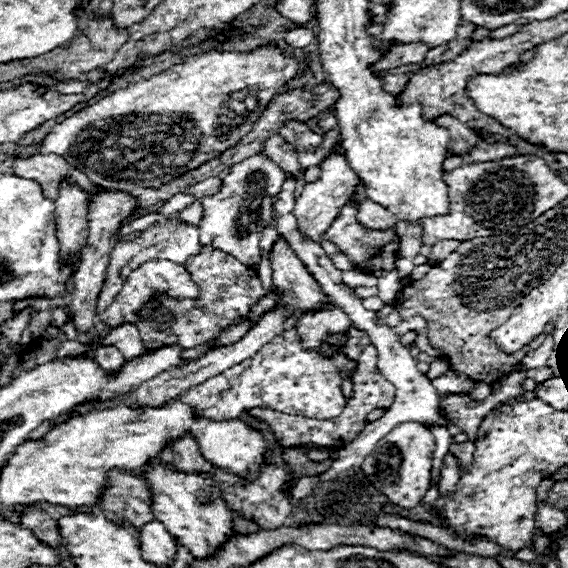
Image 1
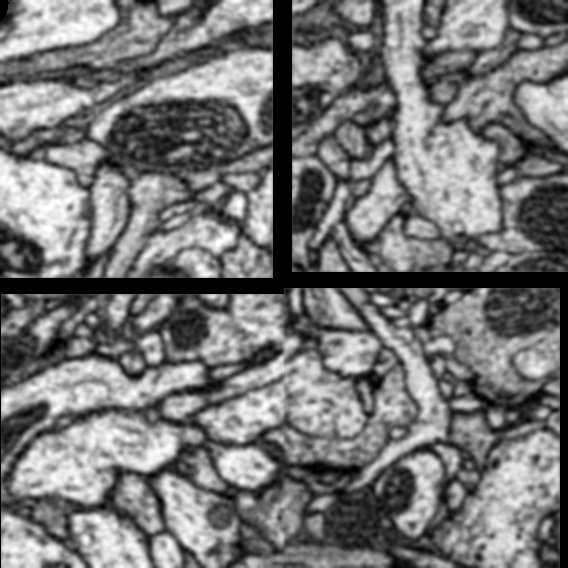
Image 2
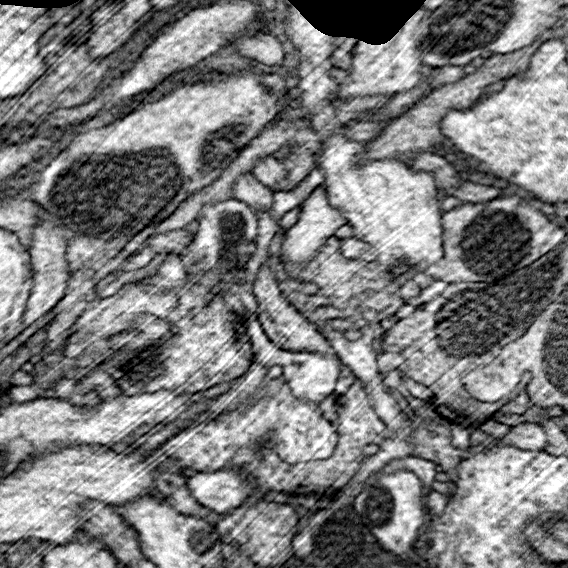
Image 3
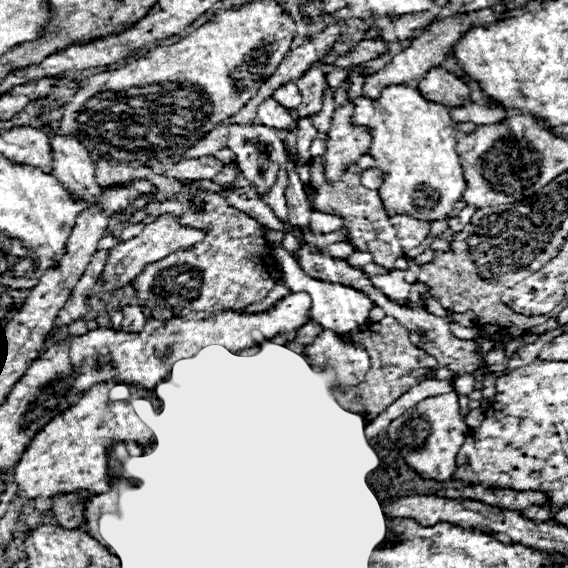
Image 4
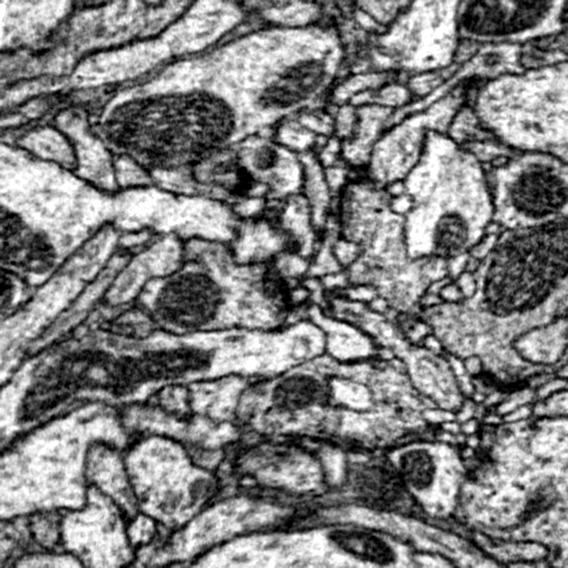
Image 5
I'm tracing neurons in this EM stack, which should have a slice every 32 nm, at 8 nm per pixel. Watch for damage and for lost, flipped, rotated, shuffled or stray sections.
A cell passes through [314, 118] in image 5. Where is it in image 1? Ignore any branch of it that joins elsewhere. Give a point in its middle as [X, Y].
[299, 135]

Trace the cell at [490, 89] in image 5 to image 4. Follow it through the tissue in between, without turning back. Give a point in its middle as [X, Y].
[564, 53]

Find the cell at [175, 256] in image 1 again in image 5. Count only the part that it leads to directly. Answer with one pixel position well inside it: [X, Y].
[167, 256]

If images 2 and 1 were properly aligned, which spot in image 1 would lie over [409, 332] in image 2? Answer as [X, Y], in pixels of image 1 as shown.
[378, 313]

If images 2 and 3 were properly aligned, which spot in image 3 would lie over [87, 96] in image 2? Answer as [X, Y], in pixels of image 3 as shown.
[24, 154]

